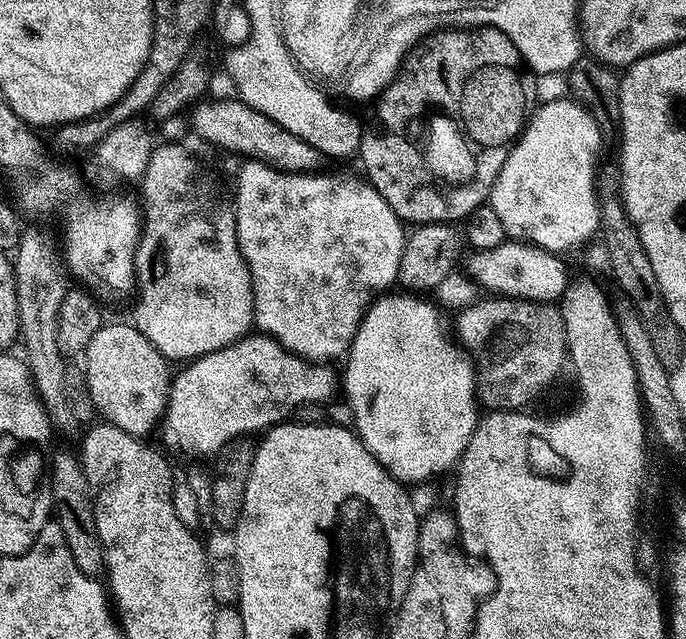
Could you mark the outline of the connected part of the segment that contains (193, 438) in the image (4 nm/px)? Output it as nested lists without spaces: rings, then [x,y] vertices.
[[[249,334],[236,340],[222,350],[214,350],[198,356],[180,373],[173,375],[168,390],[168,407],[162,421],[164,436],[176,448],[184,452],[201,452],[211,457],[219,453],[232,440],[247,437],[248,432],[263,433],[281,423],[287,414],[295,413],[304,404],[324,404],[332,395],[337,395],[338,380],[328,376],[327,367],[312,362],[301,362],[279,340],[267,334]]]

